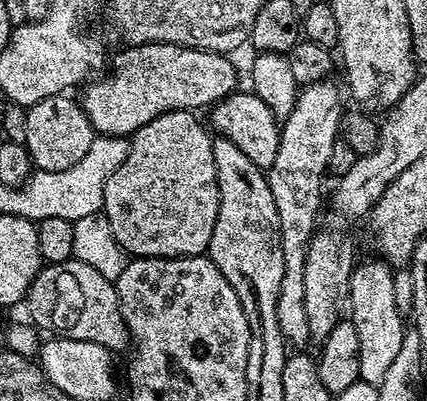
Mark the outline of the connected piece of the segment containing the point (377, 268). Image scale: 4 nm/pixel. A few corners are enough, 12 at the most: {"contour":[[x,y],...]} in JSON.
{"contour":[[353,266],[346,303],[358,329],[360,381],[379,385],[406,319],[393,268]]}

